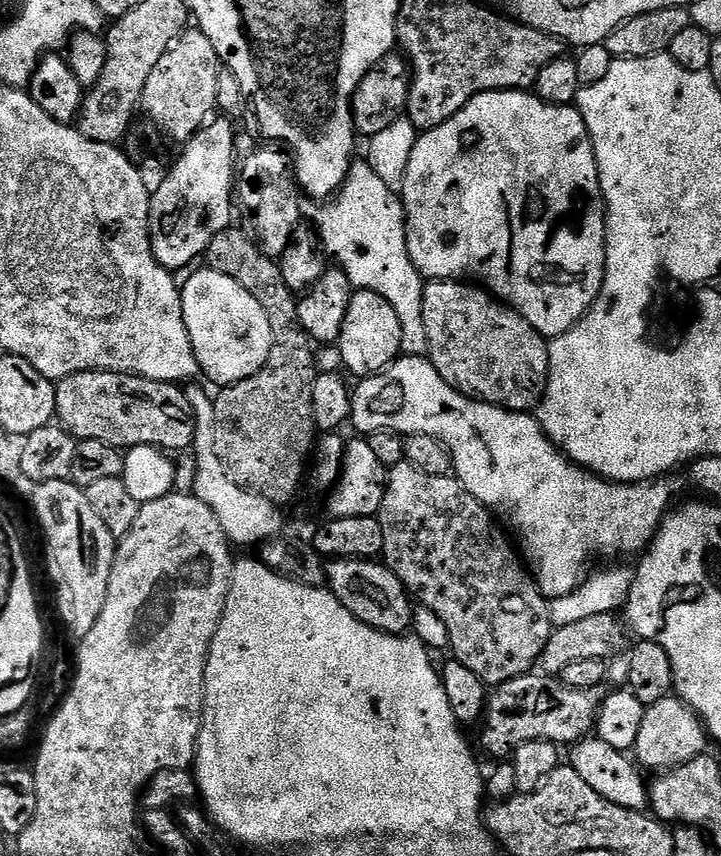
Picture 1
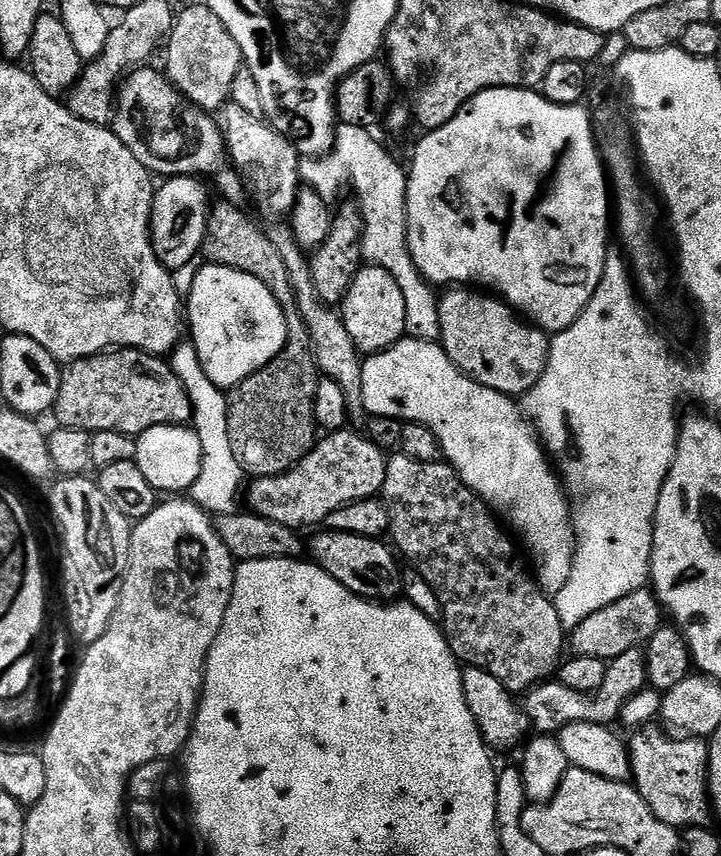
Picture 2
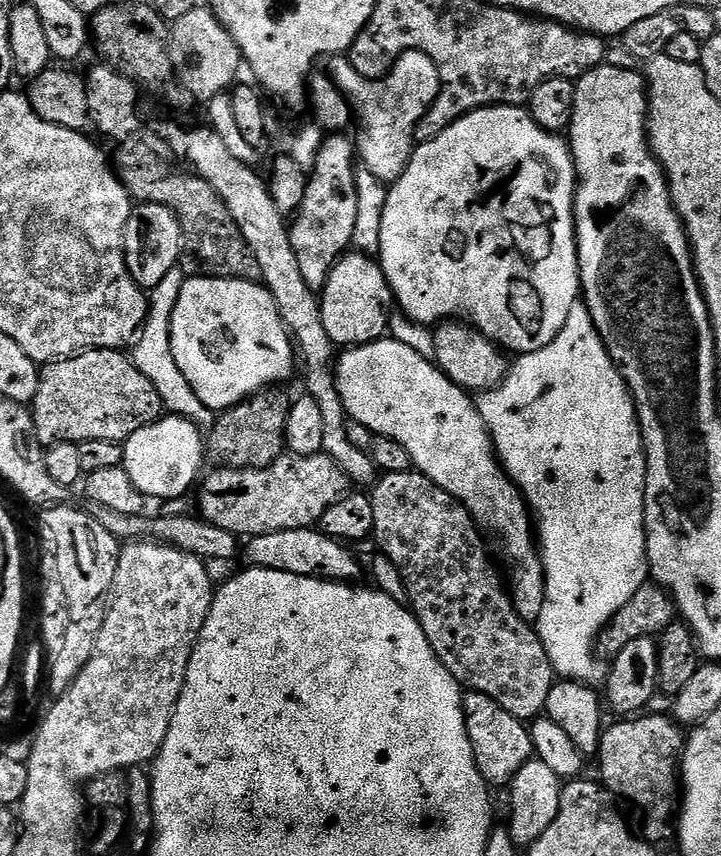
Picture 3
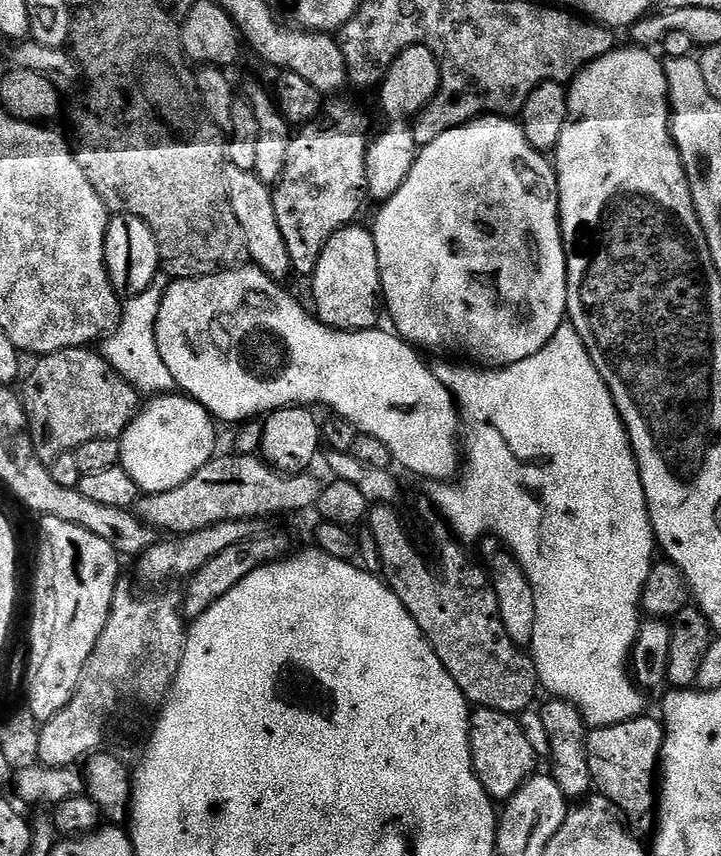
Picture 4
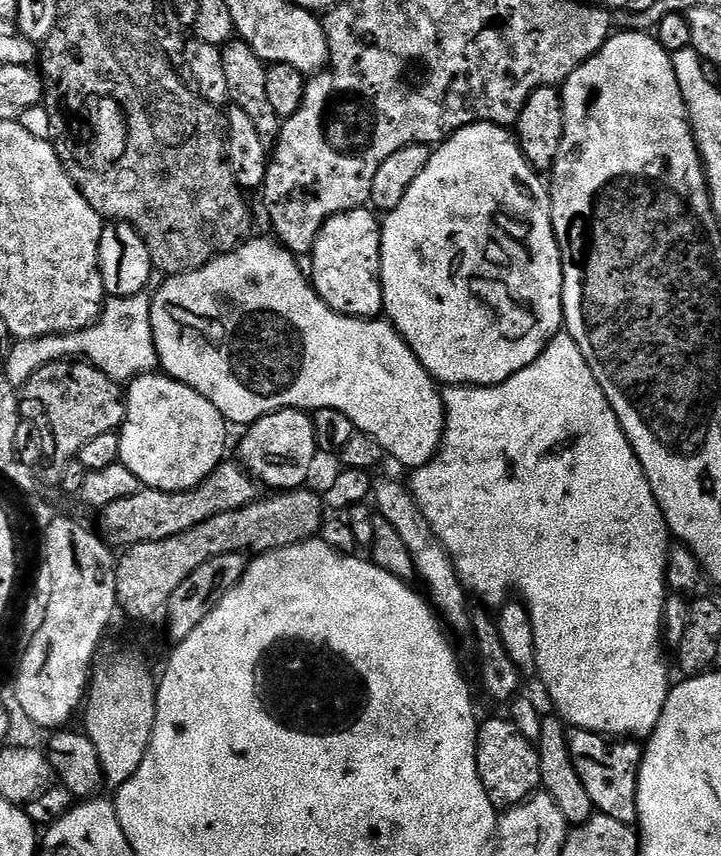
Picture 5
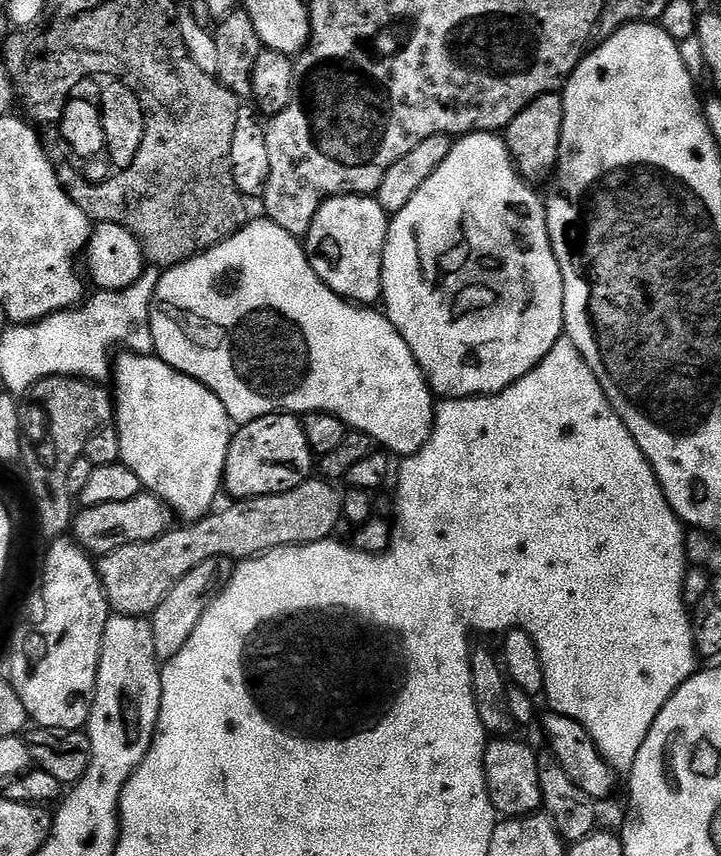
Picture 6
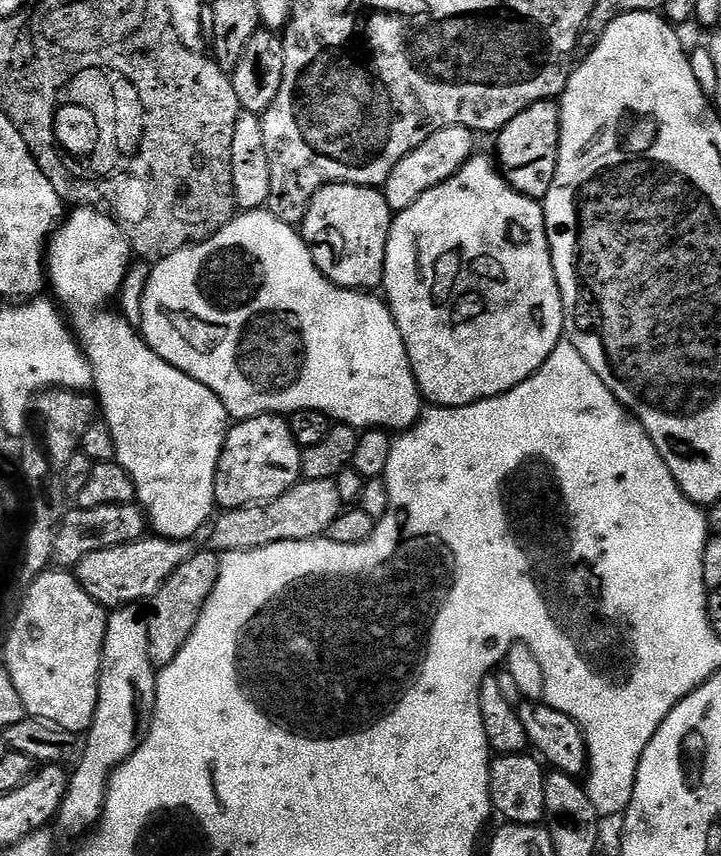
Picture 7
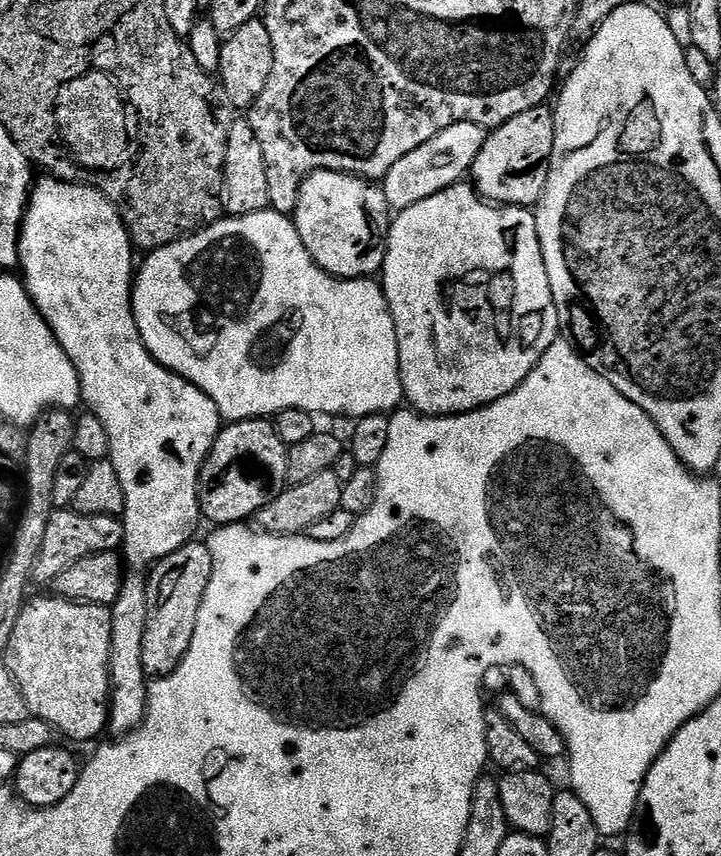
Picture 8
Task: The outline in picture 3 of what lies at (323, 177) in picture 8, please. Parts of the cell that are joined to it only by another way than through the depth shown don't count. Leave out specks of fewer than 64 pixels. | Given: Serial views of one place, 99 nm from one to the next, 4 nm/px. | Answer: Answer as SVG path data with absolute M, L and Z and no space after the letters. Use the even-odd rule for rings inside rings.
M349 251L330 270L326 286L319 293L322 323L336 346L373 344L390 328L390 309L394 304L392 287L375 259Z

